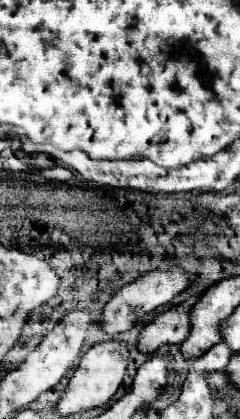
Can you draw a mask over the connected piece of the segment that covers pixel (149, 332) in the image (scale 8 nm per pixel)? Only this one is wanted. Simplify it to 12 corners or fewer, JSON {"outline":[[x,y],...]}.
{"outline":[[198,297],[174,305],[146,323],[136,341],[140,353],[190,335],[188,311]]}

